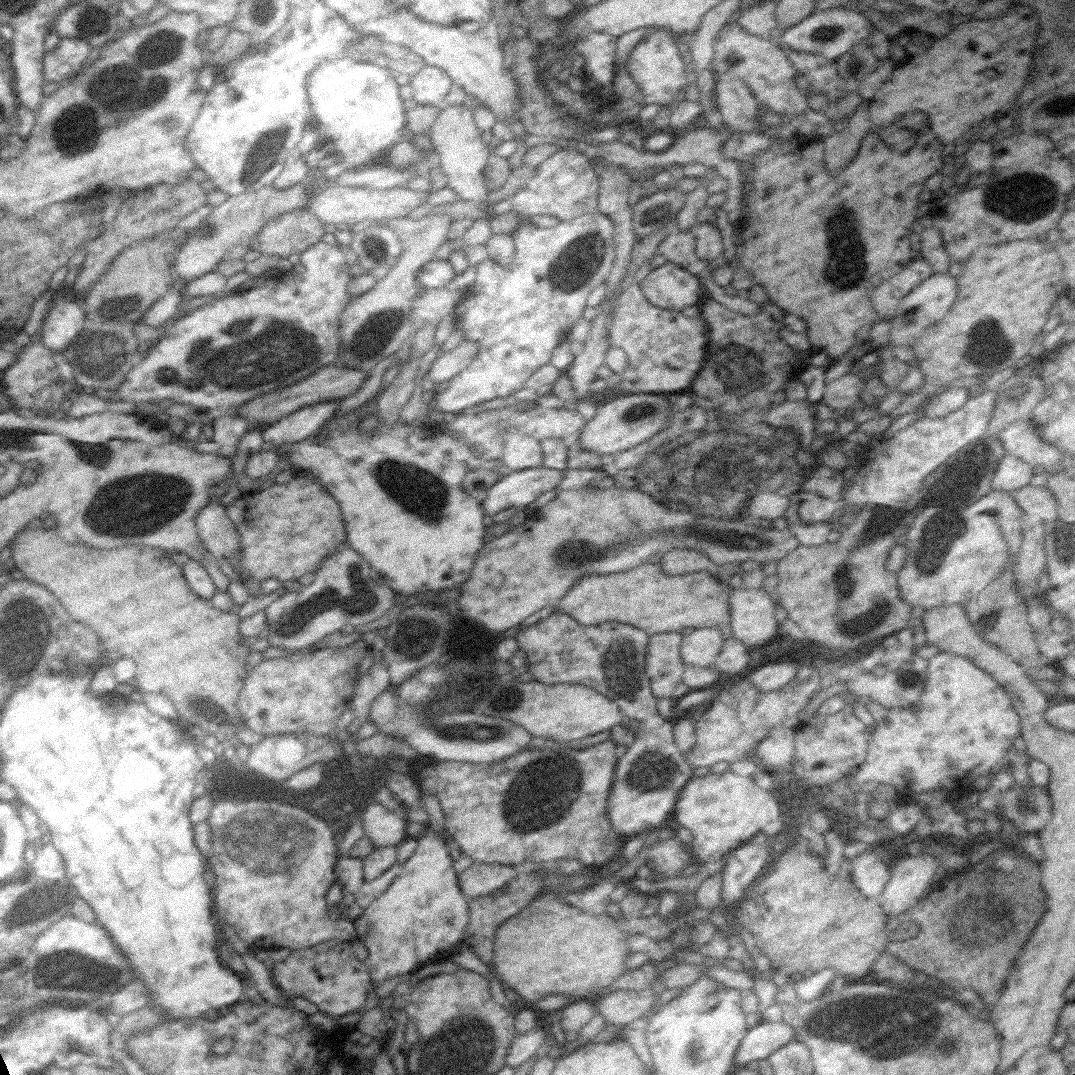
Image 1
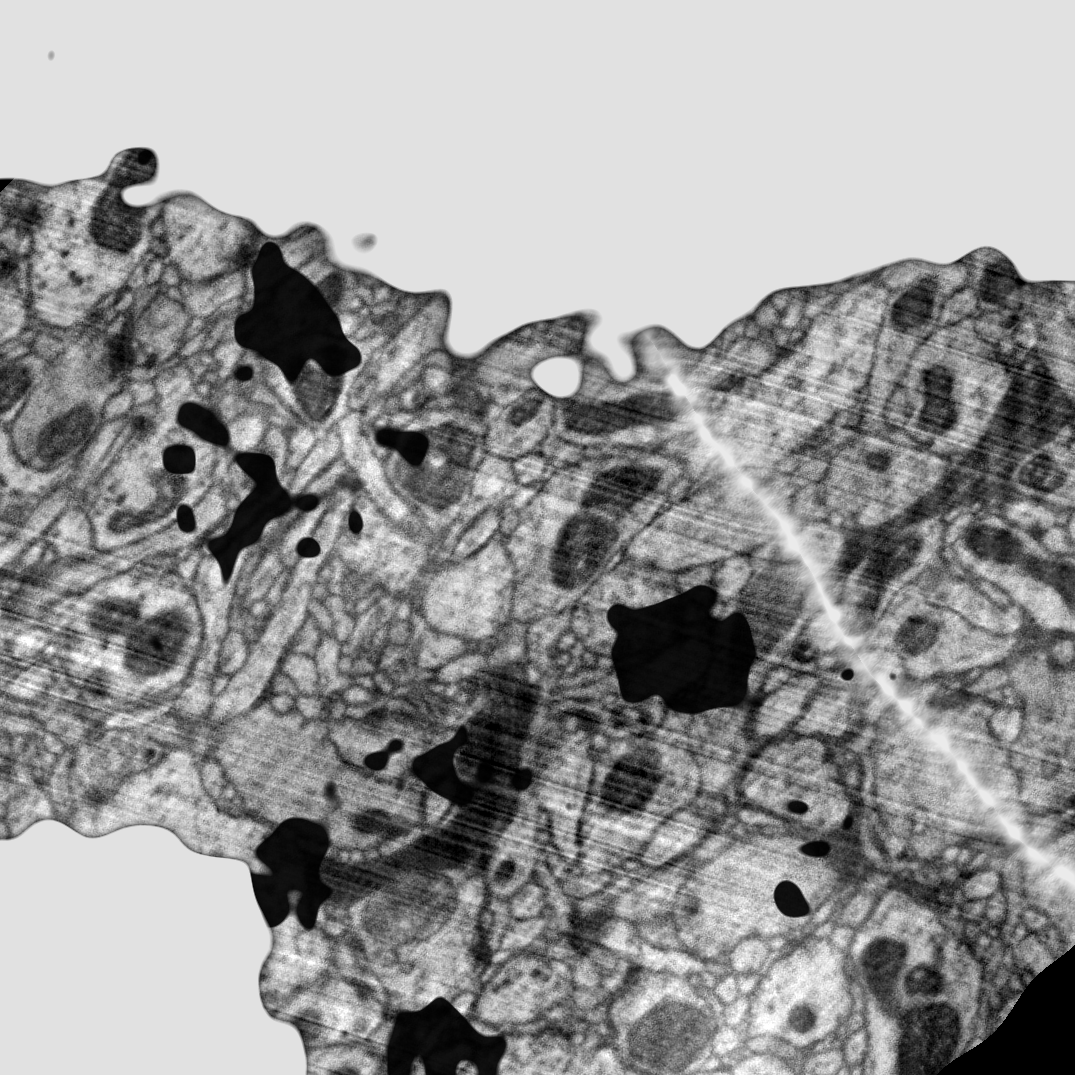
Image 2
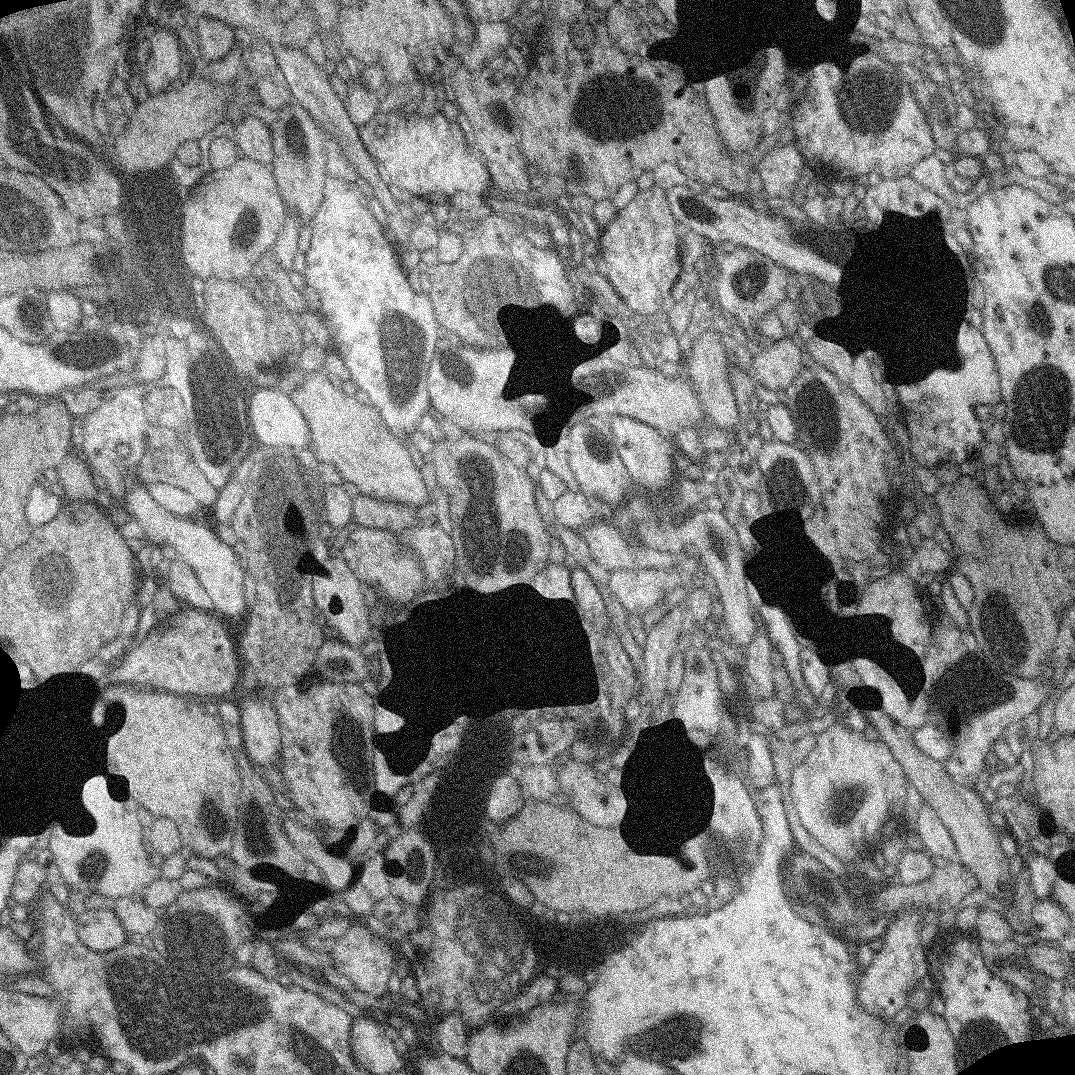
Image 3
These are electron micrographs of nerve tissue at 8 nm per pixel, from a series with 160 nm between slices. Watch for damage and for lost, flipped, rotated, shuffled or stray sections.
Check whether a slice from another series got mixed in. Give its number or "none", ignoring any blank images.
none

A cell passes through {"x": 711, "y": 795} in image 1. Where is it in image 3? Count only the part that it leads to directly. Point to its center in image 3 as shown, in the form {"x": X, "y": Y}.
{"x": 184, "y": 584}

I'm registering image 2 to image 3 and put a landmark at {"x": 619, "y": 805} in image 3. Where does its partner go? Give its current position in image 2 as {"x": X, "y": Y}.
{"x": 344, "y": 739}

